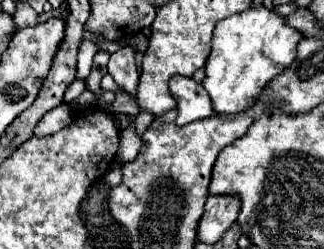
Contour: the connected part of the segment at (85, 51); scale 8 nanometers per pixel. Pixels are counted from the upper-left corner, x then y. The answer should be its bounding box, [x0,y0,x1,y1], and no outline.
[76,39,98,79]

